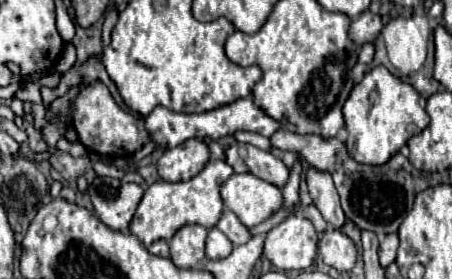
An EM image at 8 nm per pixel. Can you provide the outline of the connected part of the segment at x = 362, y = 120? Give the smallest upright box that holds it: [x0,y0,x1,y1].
[342,66,430,166]

